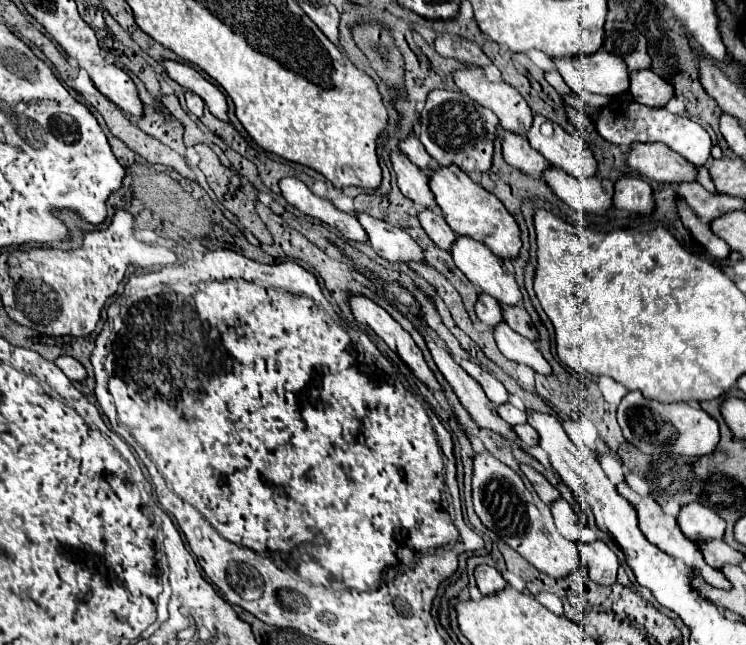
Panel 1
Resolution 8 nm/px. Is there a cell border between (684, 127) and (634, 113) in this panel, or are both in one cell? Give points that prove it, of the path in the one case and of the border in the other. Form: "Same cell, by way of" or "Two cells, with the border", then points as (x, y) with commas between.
Same cell, by way of (661, 136), (648, 118)

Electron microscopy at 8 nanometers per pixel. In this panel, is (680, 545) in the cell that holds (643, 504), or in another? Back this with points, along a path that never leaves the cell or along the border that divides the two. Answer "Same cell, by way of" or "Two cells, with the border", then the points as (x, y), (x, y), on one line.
Same cell, by way of (653, 532)

